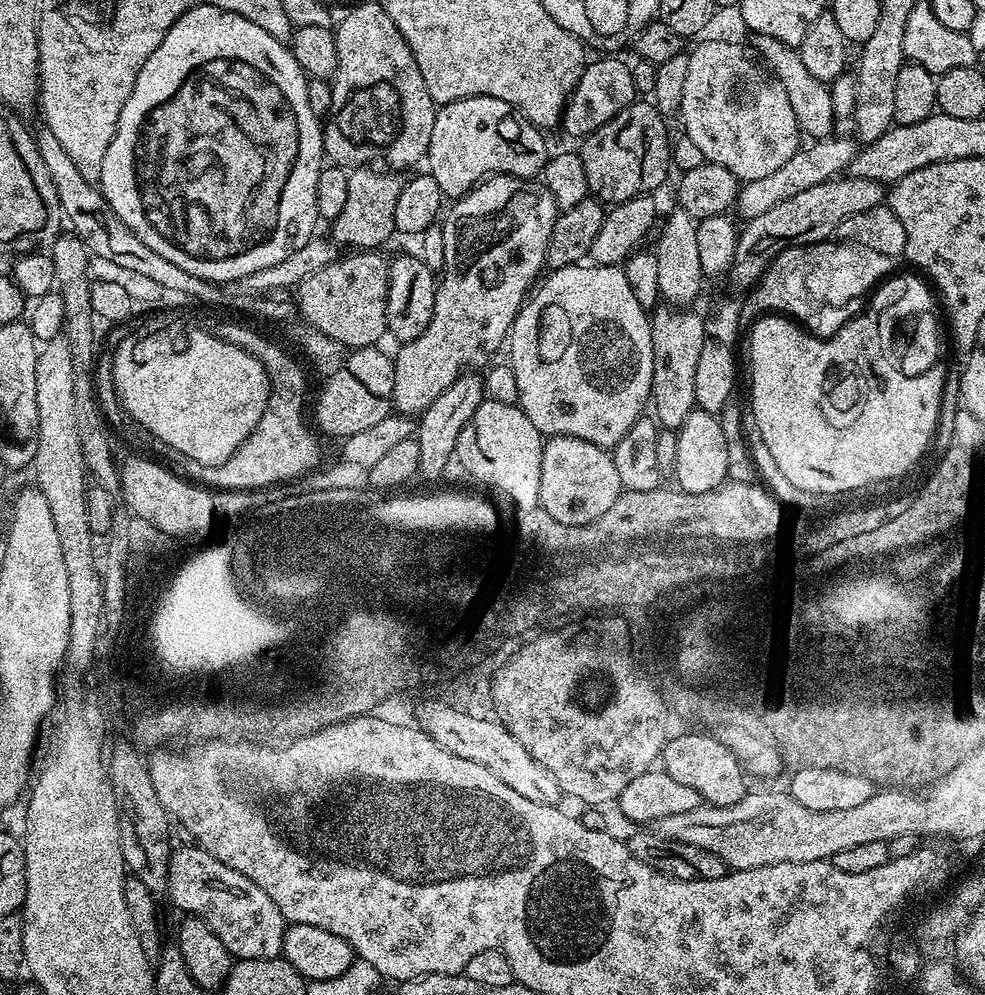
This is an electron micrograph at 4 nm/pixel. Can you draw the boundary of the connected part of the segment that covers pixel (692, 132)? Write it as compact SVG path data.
M703 40L693 52L687 53L690 67L678 113L679 119L684 119L683 135L702 149L707 163L724 167L740 182L766 178L766 174L774 174L774 170L782 167L789 158L794 158L802 144L800 127L794 118L794 110L790 110L790 98L786 98L786 90L782 90L775 79L769 78L755 59L752 61L744 53L742 45L731 44L728 40Z

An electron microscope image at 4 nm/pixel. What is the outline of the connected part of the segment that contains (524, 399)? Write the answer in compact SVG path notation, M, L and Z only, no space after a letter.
M578 263L549 271L548 281L546 276L543 283L531 293L512 323L510 365L518 384L518 406L540 433L548 438L582 438L611 450L623 438L626 430L634 426L652 395L652 321L638 298L634 298L634 290L630 290L623 267L615 264L584 267L588 266Z

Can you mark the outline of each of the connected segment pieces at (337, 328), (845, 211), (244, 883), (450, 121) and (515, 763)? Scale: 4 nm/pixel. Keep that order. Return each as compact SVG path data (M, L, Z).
M356 250L351 254L341 255L333 260L330 266L322 266L322 270L305 278L294 292L296 307L303 323L317 327L323 334L329 335L348 350L379 345L379 340L388 332L386 290L389 266L389 261L383 260L380 254L376 250Z
M843 175L834 180L827 180L818 186L810 186L810 190L802 190L802 194L794 194L794 198L786 198L786 202L778 202L766 210L766 214L758 214L758 218L747 221L739 229L739 240L733 256L730 279L738 287L748 290L759 281L768 270L768 265L787 248L797 248L803 244L818 244L836 236L836 228L850 214L862 214L862 210L874 210L881 207L886 200L885 185L870 182L870 178Z
M191 846L192 848L180 848L171 853L168 857L168 891L167 899L170 898L178 907L181 913L189 916L196 916L199 920L204 920L214 934L218 934L218 942L226 946L226 950L236 960L275 960L284 950L284 929L286 921L284 916L270 902L270 894L262 890L262 886L250 882L246 874L238 874L230 866L218 862L205 848Z
M471 96L455 100L437 107L434 130L430 133L430 146L426 157L427 171L434 178L434 182L438 182L438 186L448 198L467 196L469 190L475 188L489 174L536 178L543 173L544 164L550 155L544 136L545 133L541 129L535 128L515 108L502 102L502 98Z
M438 699L428 700L421 706L418 724L429 738L438 742L438 746L450 750L450 754L458 754L458 758L470 758L470 762L486 766L486 770L502 778L502 782L506 782L510 790L518 790L522 798L530 798L543 804L561 803L562 793L558 778L554 778L554 774L550 774L550 770L546 770L542 762L533 758L530 750L526 750L526 746L522 746L522 742L518 742L518 738L514 738L514 734L510 734L510 730L506 730L506 726L499 720L475 719L458 714Z

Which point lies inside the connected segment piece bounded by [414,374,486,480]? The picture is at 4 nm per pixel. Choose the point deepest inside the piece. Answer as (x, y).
(438, 427)

